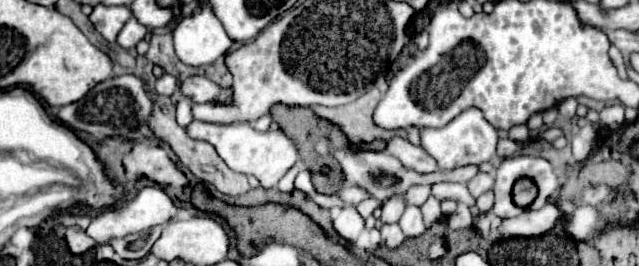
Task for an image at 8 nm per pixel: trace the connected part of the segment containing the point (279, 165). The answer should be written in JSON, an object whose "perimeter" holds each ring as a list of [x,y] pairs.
{"perimeter":[[[193,120],[185,130],[191,138],[212,144],[231,170],[255,176],[263,188],[275,188],[277,182],[283,178],[283,174],[291,170],[299,160],[297,148],[293,148],[293,142],[281,130],[257,132],[251,124],[237,122],[229,126],[219,126],[219,124],[201,122],[201,120]]]}

